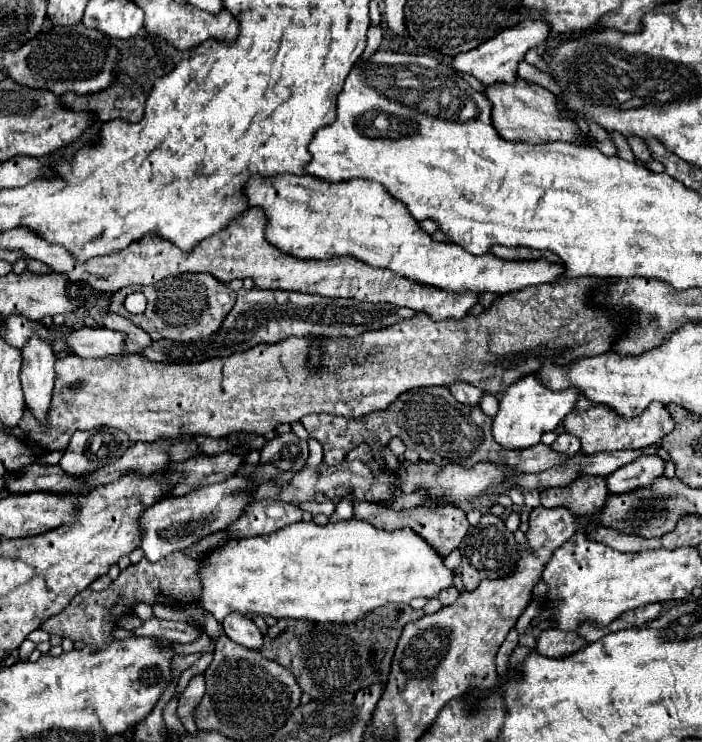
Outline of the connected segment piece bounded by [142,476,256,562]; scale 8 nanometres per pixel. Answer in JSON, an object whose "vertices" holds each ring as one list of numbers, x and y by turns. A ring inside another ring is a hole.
{"vertices":[[232,476,220,484,210,484,198,490,192,490,184,496,170,496,160,500,158,504,150,506,142,514,142,550,148,556,150,562,158,562,160,558,184,550,190,544,202,540,204,536,210,536,226,526,230,522,234,524,246,506,252,502,252,492,256,488,250,480,242,476]]}

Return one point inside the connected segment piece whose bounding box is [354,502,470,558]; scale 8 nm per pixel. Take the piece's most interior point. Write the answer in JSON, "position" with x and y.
{"position":[443,529]}

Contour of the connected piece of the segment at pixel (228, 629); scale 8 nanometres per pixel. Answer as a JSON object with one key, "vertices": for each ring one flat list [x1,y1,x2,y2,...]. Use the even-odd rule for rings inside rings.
{"vertices":[[230,612,224,620,222,620,222,626,224,626,224,632,226,636,240,644,240,646,246,646,250,650,258,650,258,646,262,646,262,632,258,630,258,626,246,618,244,614,240,612]]}

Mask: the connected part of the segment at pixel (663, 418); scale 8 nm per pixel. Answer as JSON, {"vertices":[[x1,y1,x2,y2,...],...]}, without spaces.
{"vertices":[[652,402,640,416,624,420,618,418,612,410,606,410,606,406,592,406,586,412,572,410,564,418,564,432,580,438,582,452,584,454,598,454,598,452,610,452,610,450,642,450,648,446,658,444,670,430,674,428,674,420,670,418,670,412,660,402]]}

